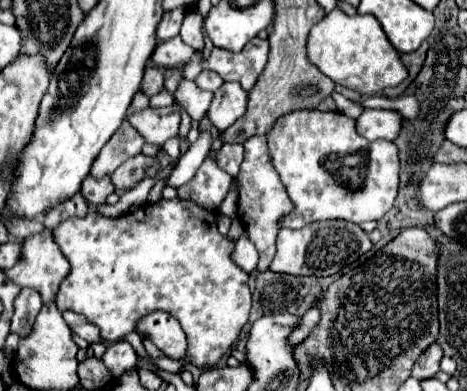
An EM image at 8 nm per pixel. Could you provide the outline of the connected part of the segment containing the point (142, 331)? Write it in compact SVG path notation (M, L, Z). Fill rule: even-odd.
M151 312L137 324L137 334L149 338L169 358L179 360L185 354L187 340L179 322L167 312Z

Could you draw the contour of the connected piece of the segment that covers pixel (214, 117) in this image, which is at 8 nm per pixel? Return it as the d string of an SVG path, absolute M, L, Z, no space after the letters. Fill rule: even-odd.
M225 82L217 92L209 108L209 120L211 124L223 132L229 128L235 120L239 120L245 114L247 104L247 92L237 82Z

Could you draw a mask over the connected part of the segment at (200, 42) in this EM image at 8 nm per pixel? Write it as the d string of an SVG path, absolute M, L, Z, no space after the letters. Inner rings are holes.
M190 9L186 12L186 16L182 23L180 33L181 39L189 46L193 46L195 50L201 52L204 47L204 39L202 34L203 18L197 9Z

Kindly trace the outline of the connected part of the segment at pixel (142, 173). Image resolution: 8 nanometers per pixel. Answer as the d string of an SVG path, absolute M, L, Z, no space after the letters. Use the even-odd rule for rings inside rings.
M137 154L135 158L129 158L125 164L121 164L113 176L111 182L115 190L129 190L135 184L139 184L145 178L155 178L159 172L159 164L155 158L145 158L143 154Z

